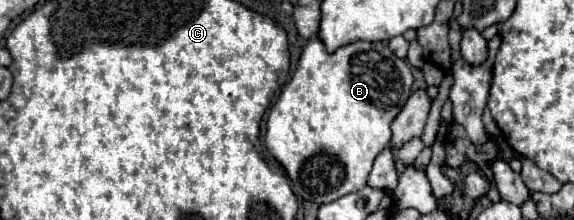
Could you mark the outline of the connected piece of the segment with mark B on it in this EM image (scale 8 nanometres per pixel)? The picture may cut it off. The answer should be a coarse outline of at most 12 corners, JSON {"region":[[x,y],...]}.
{"region":[[319,36],[269,110],[293,192],[367,184],[411,66],[385,42]]}

